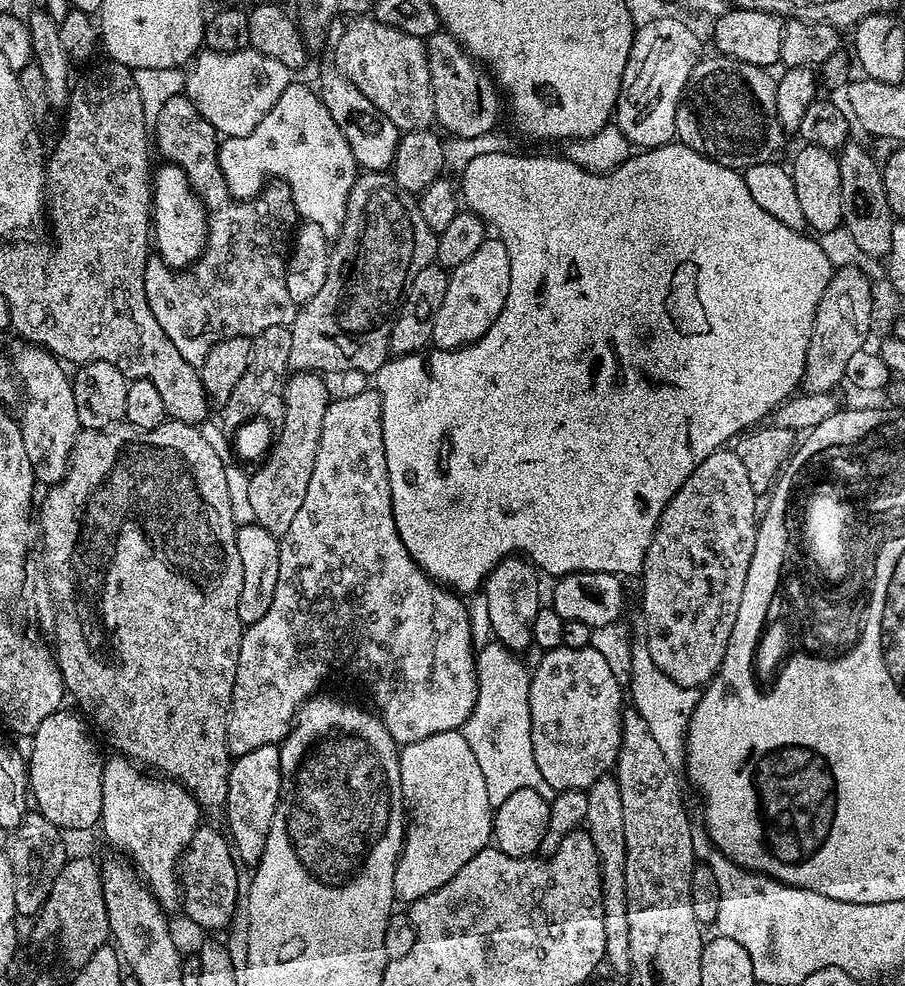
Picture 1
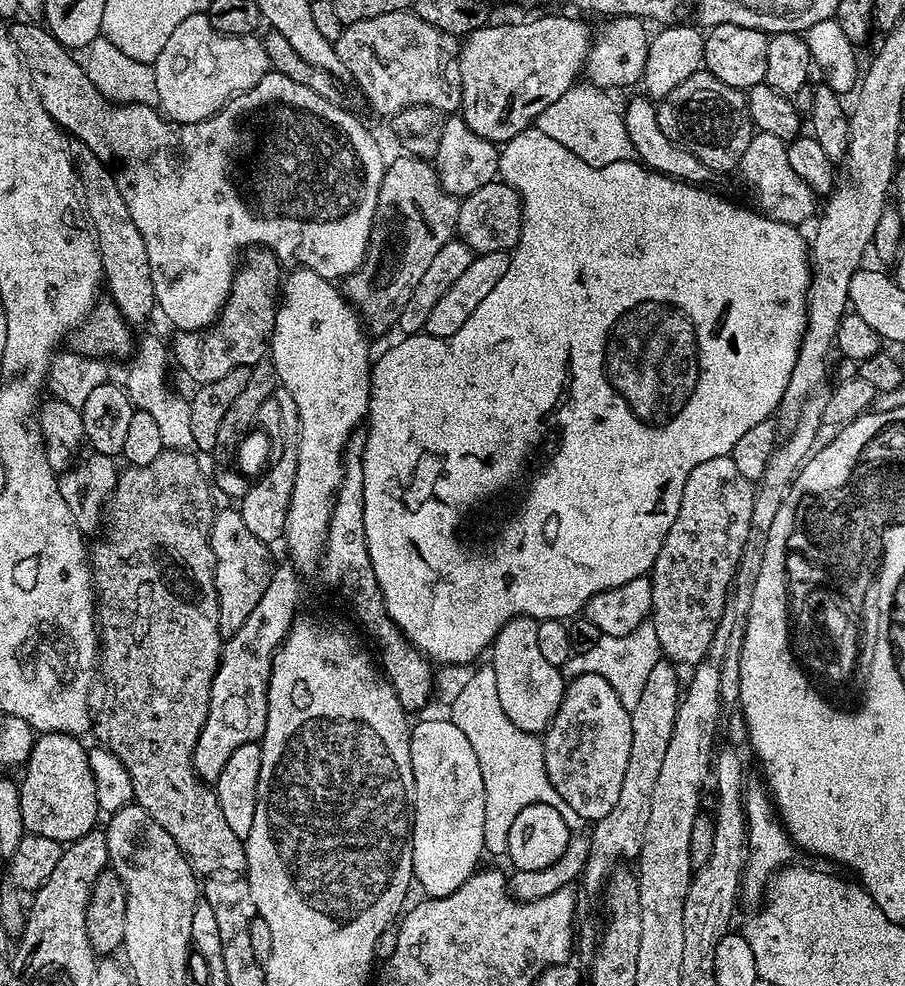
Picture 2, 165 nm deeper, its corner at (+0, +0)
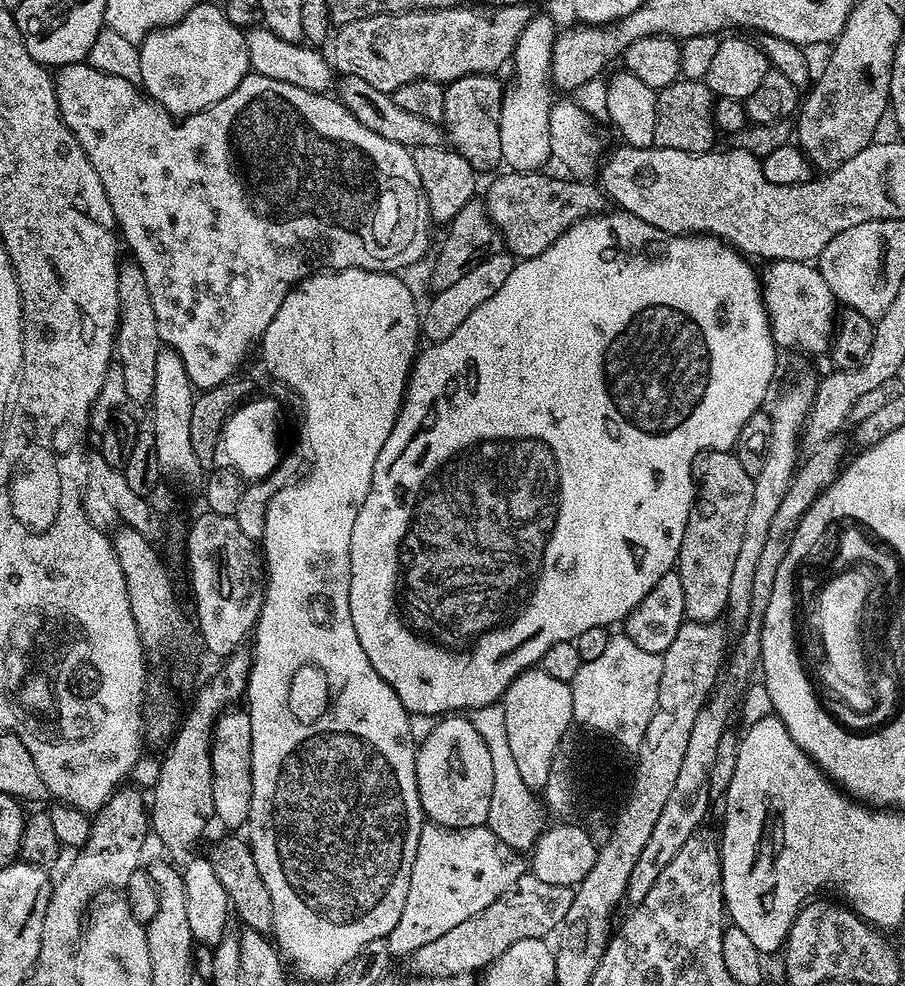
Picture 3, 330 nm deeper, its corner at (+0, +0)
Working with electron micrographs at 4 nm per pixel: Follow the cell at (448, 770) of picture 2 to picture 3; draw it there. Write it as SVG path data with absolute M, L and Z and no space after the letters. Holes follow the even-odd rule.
M448 714L436 724L416 750L416 781L425 817L444 828L479 828L487 825L490 794L494 794L494 766L482 734L464 714Z

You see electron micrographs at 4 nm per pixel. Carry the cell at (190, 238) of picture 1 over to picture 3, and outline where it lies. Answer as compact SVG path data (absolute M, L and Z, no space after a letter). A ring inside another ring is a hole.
M88 62L61 64L55 69L56 97L60 107L60 117L82 146L90 166L98 174L110 198L112 213L116 219L119 235L128 243L132 251L131 259L142 270L146 286L150 290L150 302L154 302L154 318L158 318L158 334L161 345L172 348L185 364L186 374L196 390L213 388L233 379L244 364L252 343L263 337L266 326L274 322L278 306L293 287L314 272L337 268L361 268L371 272L399 273L399 268L416 264L428 252L432 244L434 221L428 212L428 203L420 190L420 175L414 170L414 162L409 149L398 146L398 142L386 142L378 138L374 130L366 130L350 110L339 99L323 92L302 90L290 82L278 82L278 78L266 78L252 72L238 82L234 94L226 94L222 102L213 108L202 110L193 116L179 120L166 111L156 100L145 94L137 85L93 68Z

